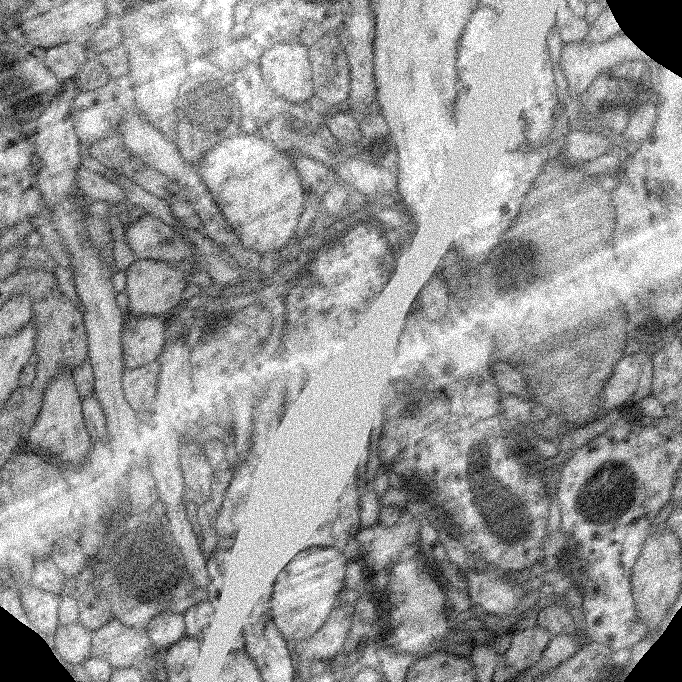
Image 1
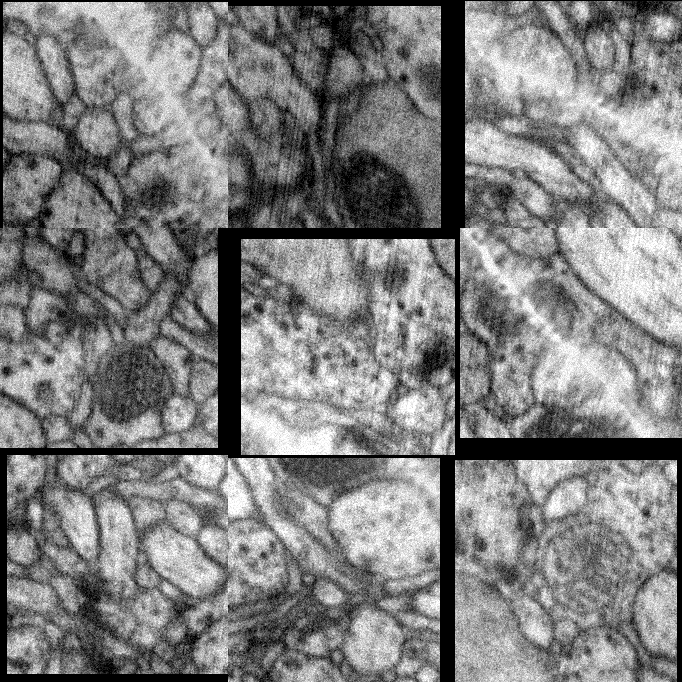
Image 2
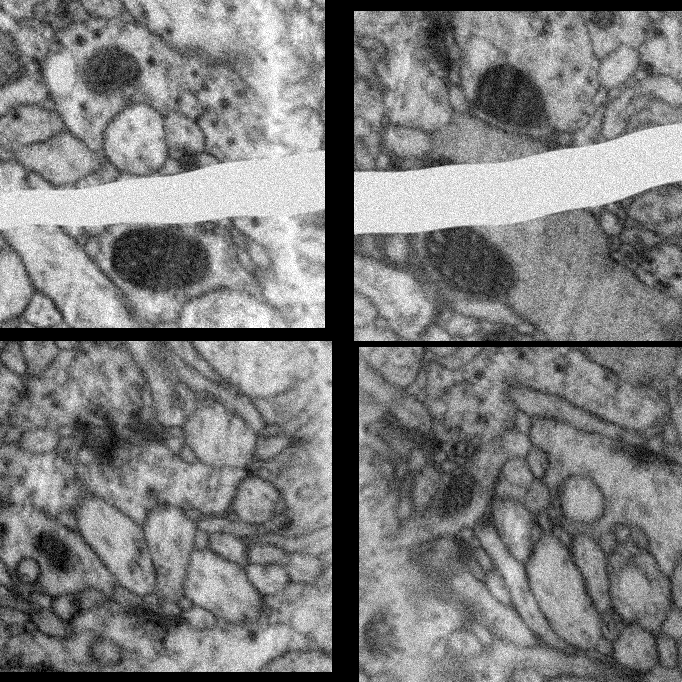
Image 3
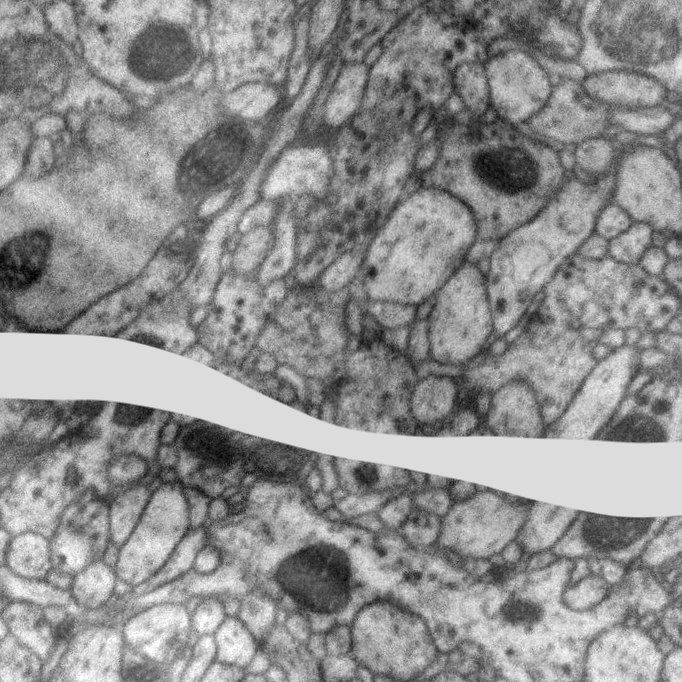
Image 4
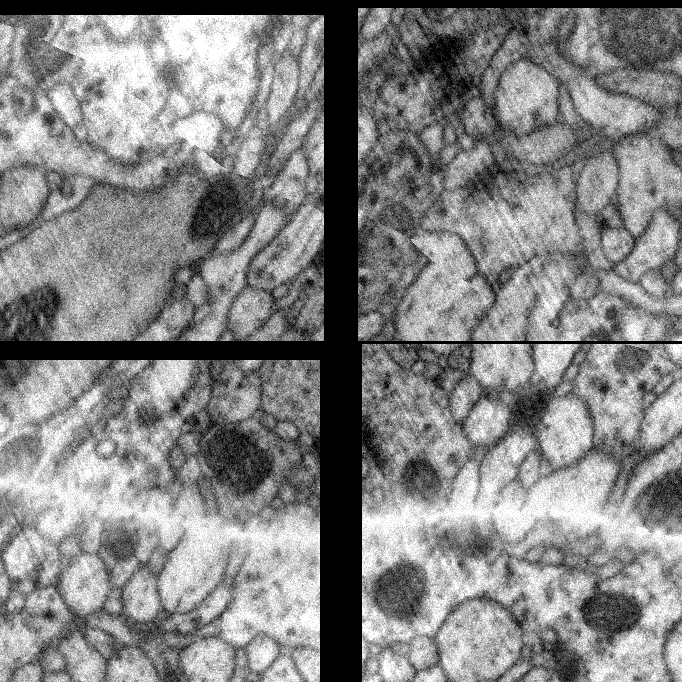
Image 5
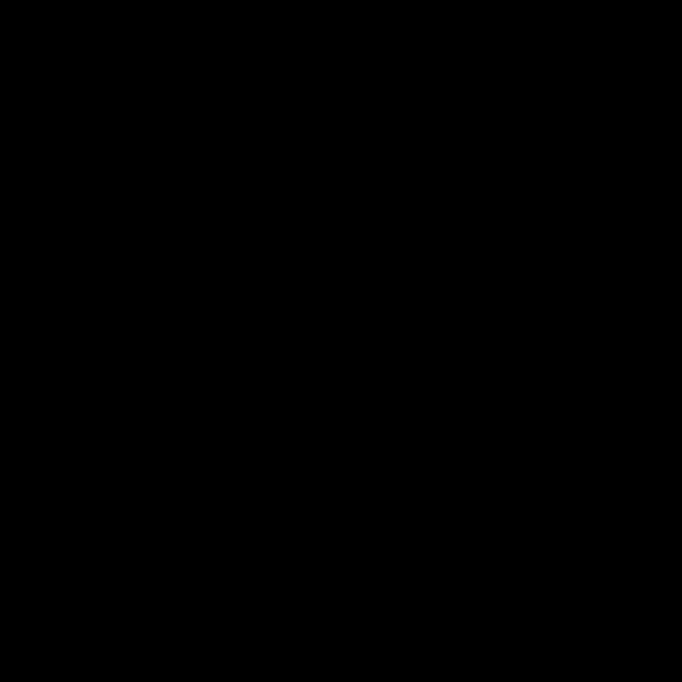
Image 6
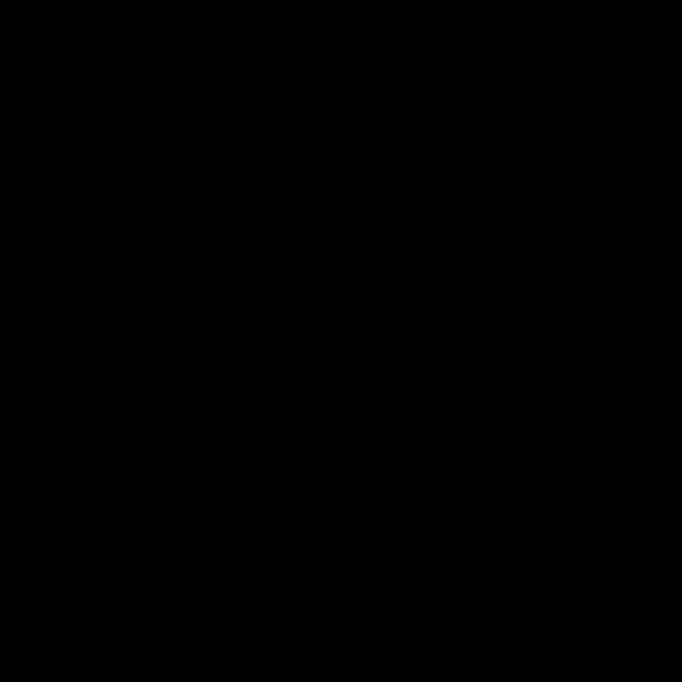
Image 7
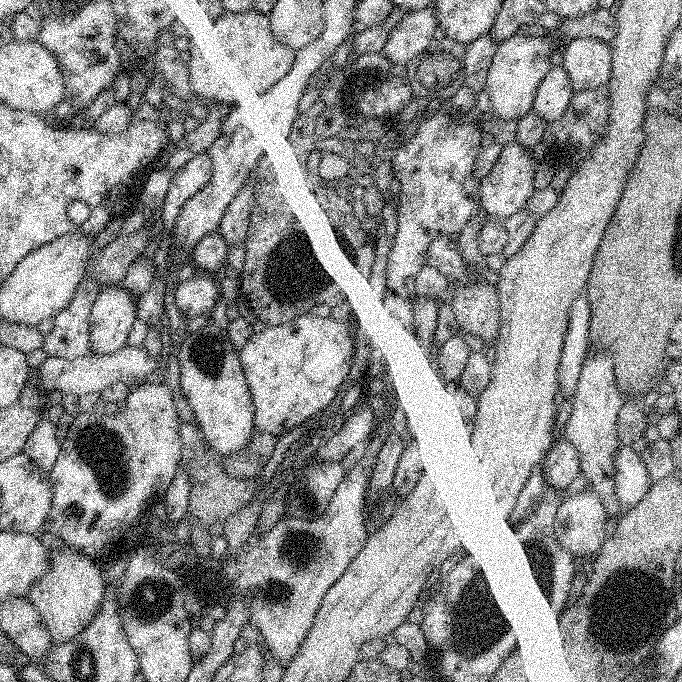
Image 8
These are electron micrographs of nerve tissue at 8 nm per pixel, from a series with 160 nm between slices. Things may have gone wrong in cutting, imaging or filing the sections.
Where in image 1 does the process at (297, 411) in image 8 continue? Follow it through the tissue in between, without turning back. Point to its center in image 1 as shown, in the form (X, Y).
(257, 188)

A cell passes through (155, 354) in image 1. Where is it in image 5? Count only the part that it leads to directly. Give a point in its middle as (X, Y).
(489, 420)

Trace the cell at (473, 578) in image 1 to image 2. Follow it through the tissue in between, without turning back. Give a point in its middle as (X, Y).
(423, 410)

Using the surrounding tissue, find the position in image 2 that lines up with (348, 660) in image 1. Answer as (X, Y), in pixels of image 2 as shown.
(93, 94)

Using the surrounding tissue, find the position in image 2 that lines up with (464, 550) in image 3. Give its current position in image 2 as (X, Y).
(135, 261)

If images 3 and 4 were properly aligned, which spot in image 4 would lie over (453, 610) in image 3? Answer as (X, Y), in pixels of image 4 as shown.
(261, 547)

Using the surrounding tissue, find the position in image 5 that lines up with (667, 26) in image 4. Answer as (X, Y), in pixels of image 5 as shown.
(667, 27)

